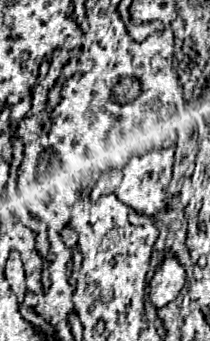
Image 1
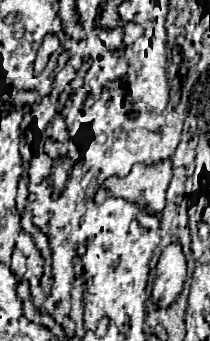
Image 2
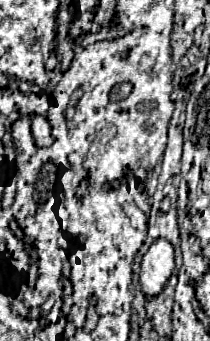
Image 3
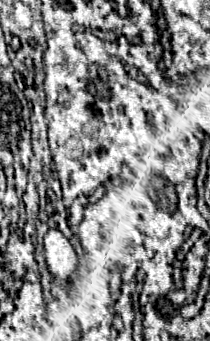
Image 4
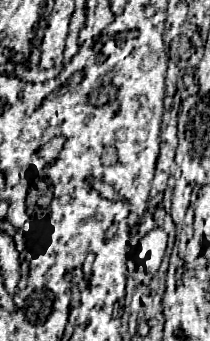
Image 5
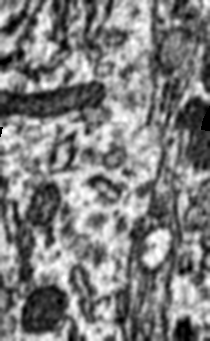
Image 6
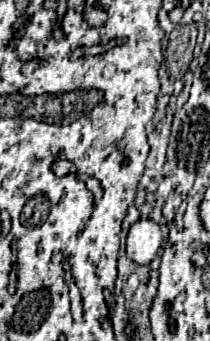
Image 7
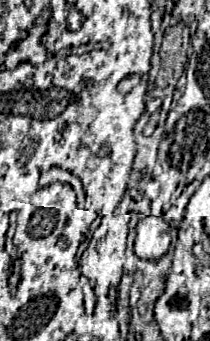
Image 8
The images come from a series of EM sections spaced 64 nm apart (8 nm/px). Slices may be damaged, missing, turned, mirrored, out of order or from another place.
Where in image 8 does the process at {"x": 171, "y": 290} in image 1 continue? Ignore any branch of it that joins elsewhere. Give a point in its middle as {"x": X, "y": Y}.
{"x": 153, "y": 235}

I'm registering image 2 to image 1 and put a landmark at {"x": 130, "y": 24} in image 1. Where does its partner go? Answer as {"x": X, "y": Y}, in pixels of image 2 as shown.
{"x": 130, "y": 21}

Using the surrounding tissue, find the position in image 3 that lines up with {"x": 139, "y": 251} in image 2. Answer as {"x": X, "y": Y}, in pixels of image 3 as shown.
{"x": 129, "y": 249}

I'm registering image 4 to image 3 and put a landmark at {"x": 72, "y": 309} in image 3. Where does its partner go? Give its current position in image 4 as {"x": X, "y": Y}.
{"x": 134, "y": 313}

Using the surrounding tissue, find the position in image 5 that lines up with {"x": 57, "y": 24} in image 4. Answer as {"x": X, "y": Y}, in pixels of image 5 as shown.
{"x": 155, "y": 28}

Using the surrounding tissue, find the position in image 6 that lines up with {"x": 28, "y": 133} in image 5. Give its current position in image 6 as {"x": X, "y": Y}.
{"x": 36, "y": 134}

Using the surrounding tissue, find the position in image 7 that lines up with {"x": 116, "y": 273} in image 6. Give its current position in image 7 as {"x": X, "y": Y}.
{"x": 107, "y": 272}

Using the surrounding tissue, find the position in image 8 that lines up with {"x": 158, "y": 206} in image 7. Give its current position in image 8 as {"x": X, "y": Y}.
{"x": 149, "y": 206}

